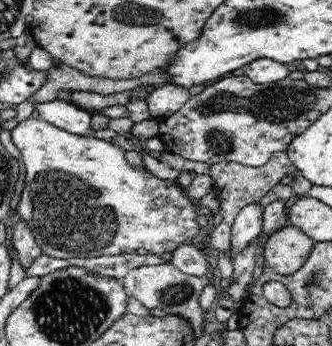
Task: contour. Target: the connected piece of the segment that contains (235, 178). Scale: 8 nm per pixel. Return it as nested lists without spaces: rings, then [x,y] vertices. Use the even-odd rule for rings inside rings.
[[[286,151],[273,153],[263,166],[258,167],[245,166],[231,160],[209,165],[207,174],[215,184],[215,192],[221,200],[221,214],[223,215],[222,222],[214,228],[209,239],[217,253],[221,252],[229,255],[230,258],[233,257],[231,255],[233,248],[231,248],[230,236],[237,214],[244,206],[259,203],[273,187],[280,184],[281,178],[292,173],[296,173],[296,168],[291,163]]]

